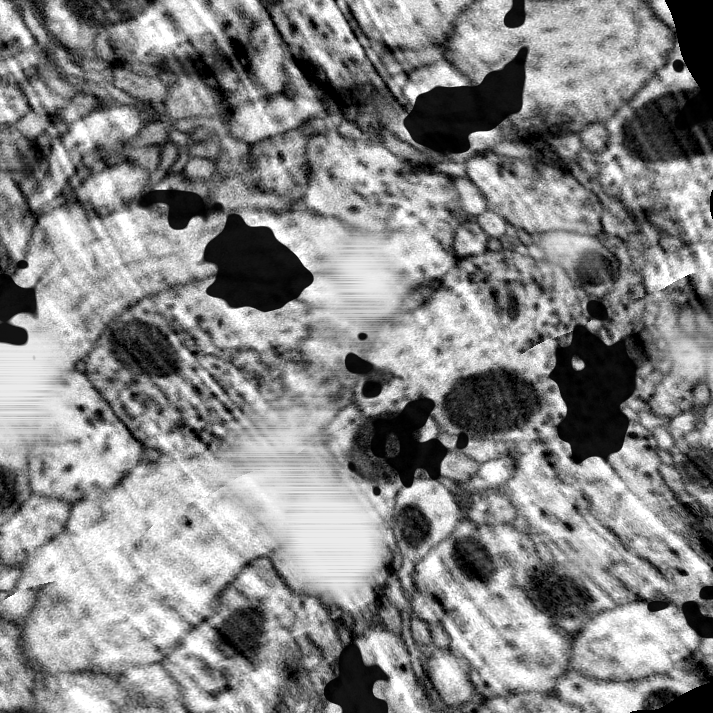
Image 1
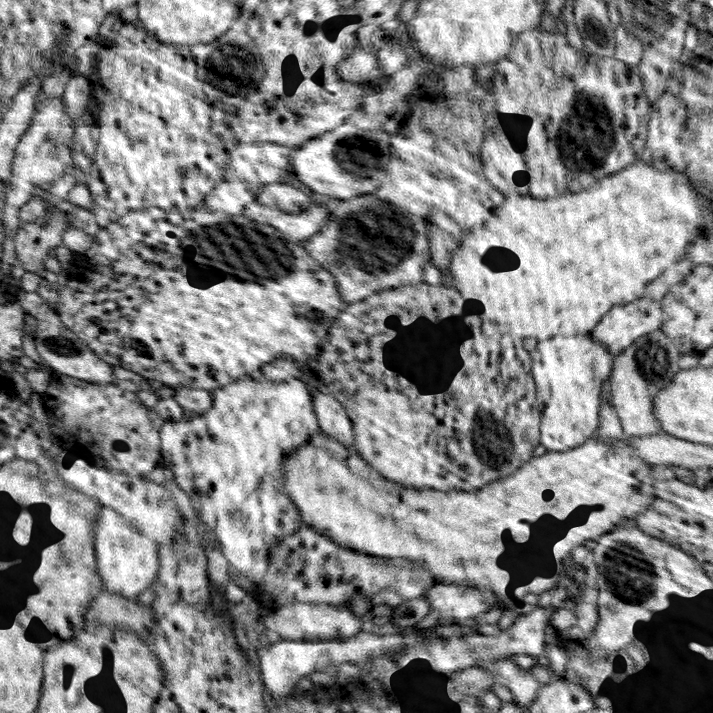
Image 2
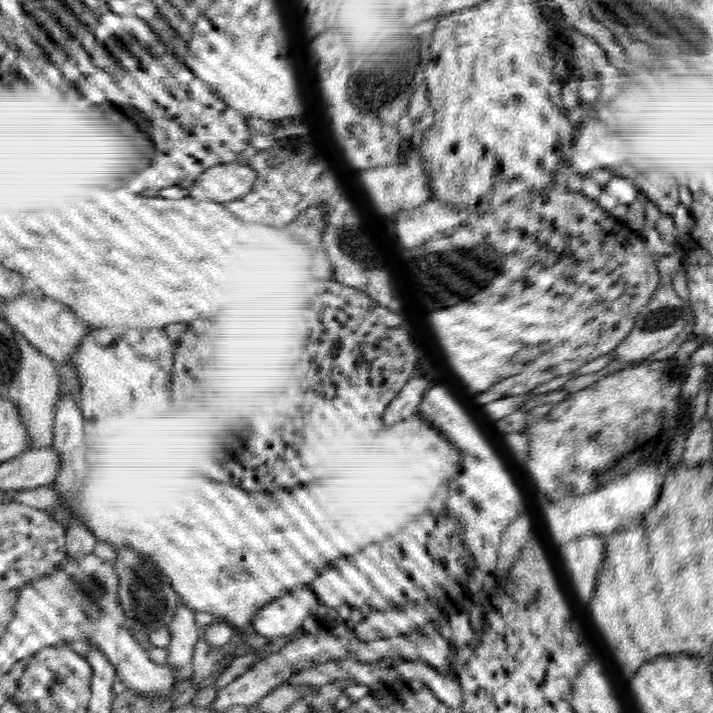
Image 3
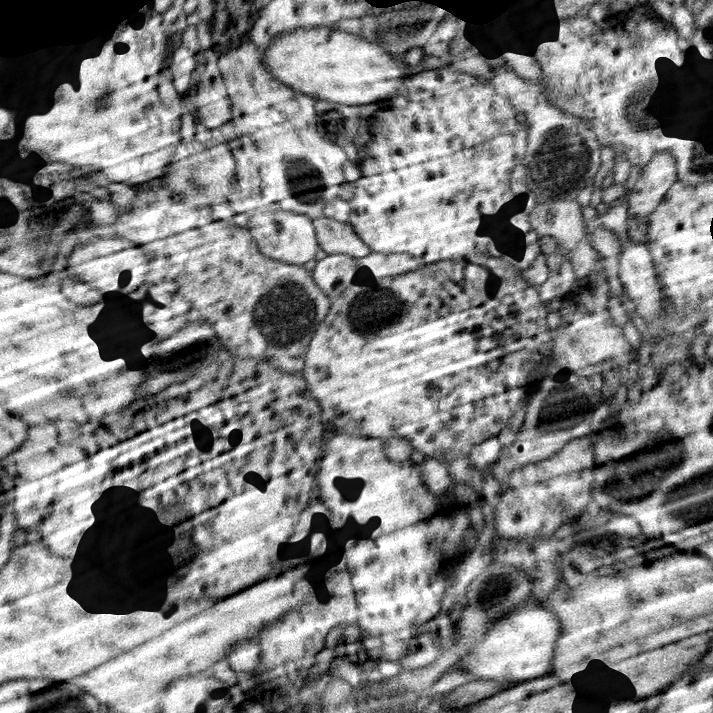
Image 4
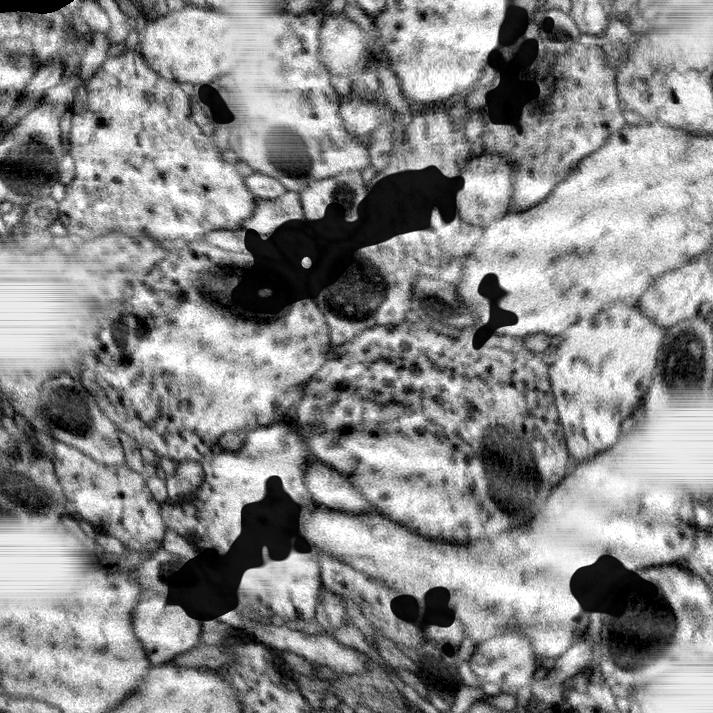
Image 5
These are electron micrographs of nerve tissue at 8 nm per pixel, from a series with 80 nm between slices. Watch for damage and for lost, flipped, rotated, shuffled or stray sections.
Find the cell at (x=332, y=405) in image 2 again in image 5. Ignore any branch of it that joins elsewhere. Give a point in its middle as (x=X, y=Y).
(x=331, y=488)

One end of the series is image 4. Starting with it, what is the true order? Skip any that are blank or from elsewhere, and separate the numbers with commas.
4, 5, 1, 2, 3

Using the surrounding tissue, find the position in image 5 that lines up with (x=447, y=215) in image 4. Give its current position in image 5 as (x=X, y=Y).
(x=148, y=195)

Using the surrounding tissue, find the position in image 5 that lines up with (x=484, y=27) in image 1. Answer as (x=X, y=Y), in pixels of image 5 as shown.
(x=98, y=683)

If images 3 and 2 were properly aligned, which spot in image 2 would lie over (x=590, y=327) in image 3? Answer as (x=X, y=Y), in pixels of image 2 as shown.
(x=114, y=338)

